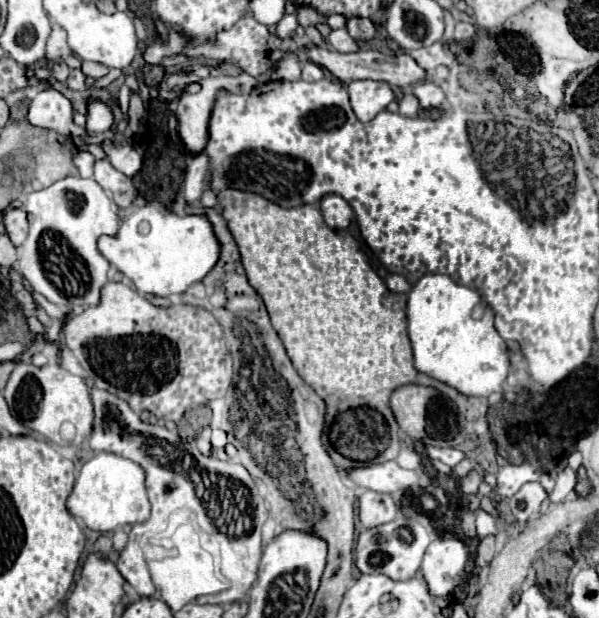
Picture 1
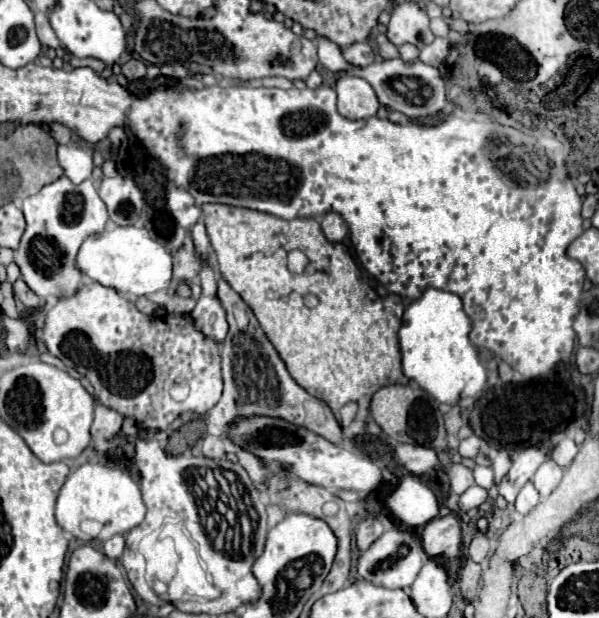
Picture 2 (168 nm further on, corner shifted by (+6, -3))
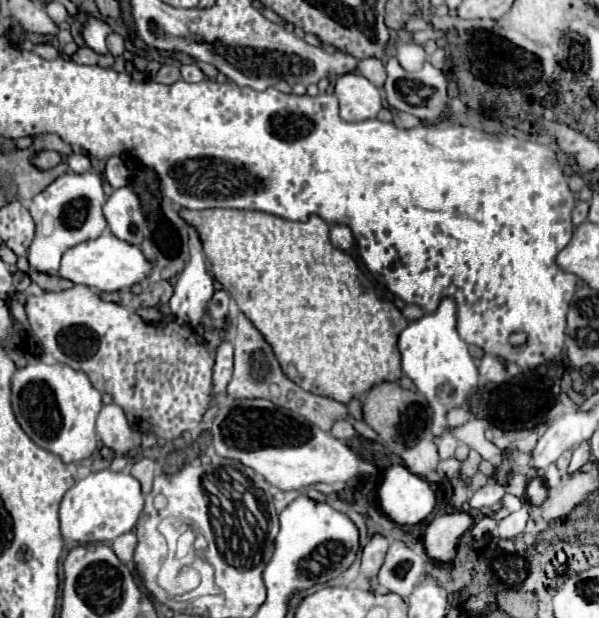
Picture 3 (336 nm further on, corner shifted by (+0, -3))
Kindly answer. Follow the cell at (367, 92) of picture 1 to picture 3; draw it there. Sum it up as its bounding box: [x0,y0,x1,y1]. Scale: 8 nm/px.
[336,73,382,121]

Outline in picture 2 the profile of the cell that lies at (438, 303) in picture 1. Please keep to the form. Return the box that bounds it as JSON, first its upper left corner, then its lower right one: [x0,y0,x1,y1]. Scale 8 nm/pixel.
[398,287,488,403]

